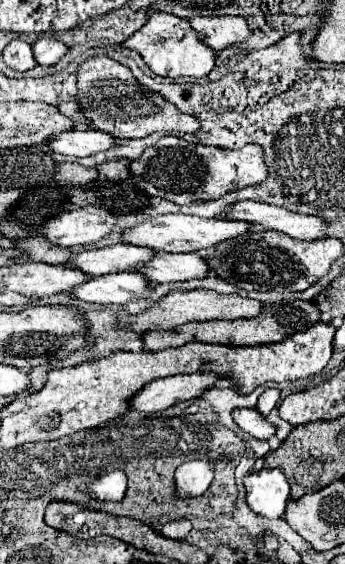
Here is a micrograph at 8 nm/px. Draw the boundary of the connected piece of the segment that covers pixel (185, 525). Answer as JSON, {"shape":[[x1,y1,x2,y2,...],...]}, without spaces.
{"shape":[[171,520,159,532,163,532,163,536,167,536,167,538,179,540,179,538,185,538,191,532,191,522,189,520]]}

